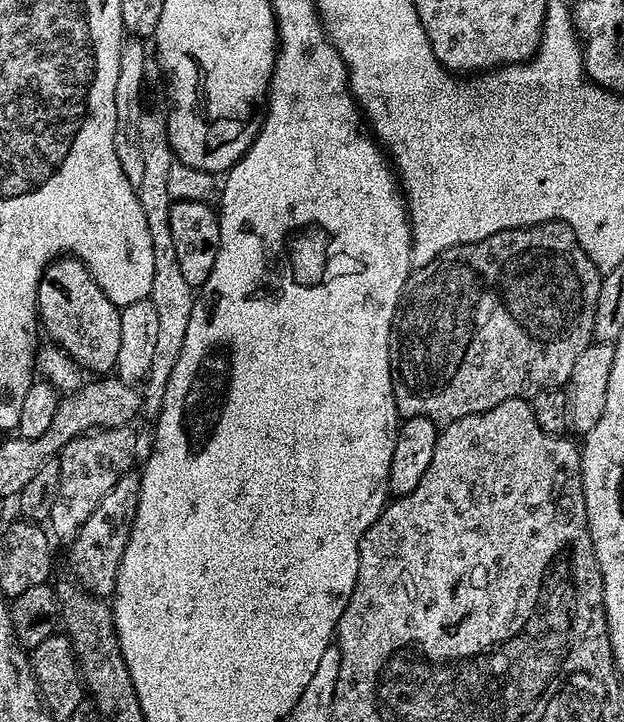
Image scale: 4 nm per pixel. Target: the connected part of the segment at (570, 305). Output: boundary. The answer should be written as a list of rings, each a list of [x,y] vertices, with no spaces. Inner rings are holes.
[[[547,220],[545,224],[531,224],[528,228],[502,230],[490,234],[473,244],[459,244],[444,251],[444,255],[434,262],[415,269],[409,275],[400,304],[396,307],[396,317],[392,319],[388,357],[392,371],[392,393],[396,399],[396,411],[401,417],[425,416],[437,426],[452,424],[458,418],[478,414],[498,406],[498,402],[522,400],[537,396],[547,388],[567,385],[574,370],[574,362],[582,355],[582,350],[594,342],[594,306],[598,306],[598,290],[602,274],[590,262],[586,250],[578,242],[574,230],[560,220]]]

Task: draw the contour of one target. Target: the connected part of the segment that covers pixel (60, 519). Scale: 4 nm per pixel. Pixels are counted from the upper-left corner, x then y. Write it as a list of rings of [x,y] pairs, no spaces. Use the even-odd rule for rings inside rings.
[[[102,428],[73,438],[64,448],[59,449],[60,493],[54,498],[54,510],[50,510],[47,523],[52,524],[50,532],[57,540],[70,542],[78,534],[80,527],[94,514],[94,506],[106,498],[117,487],[116,484],[128,472],[136,444],[124,428]]]

